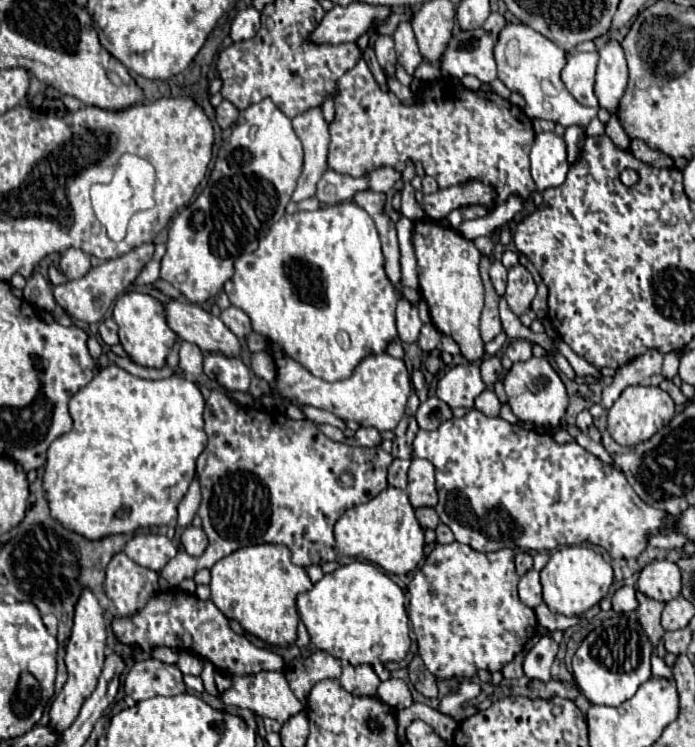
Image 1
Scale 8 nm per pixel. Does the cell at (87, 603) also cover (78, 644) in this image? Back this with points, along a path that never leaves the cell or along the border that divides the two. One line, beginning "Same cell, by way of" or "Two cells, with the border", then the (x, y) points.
Same cell, by way of (91, 614), (81, 638)

